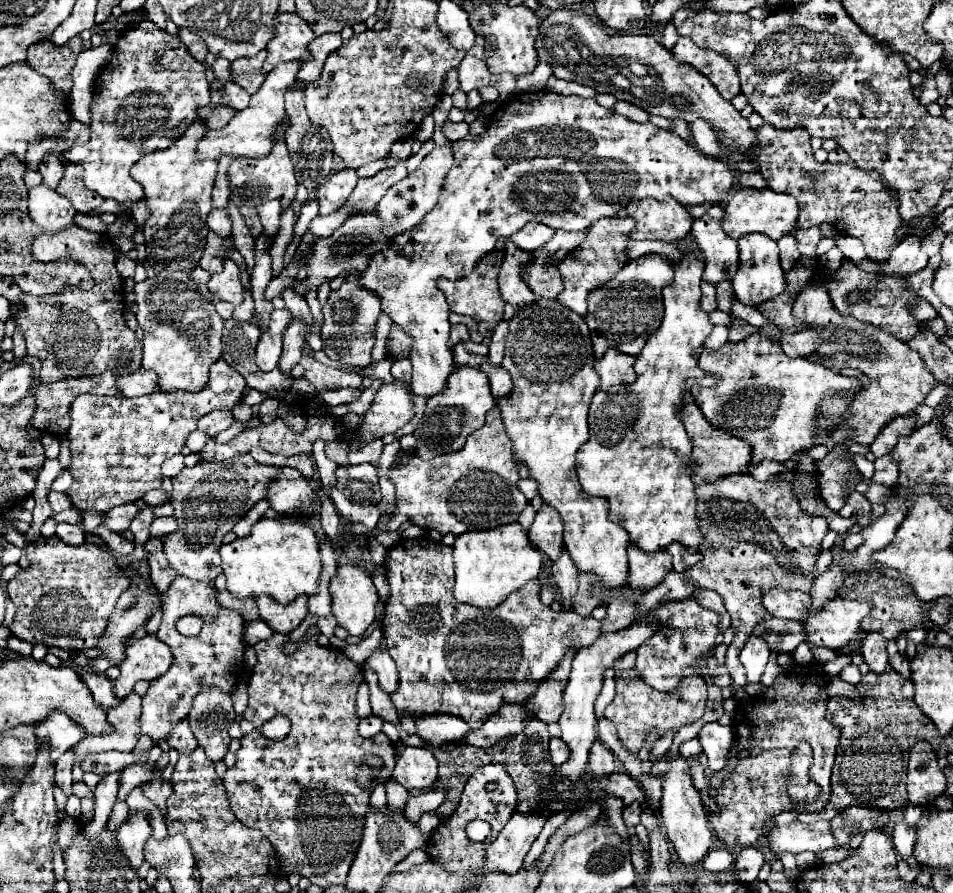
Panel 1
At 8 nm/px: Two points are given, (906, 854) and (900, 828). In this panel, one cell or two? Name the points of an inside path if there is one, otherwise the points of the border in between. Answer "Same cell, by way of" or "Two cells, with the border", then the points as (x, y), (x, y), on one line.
Same cell, by way of (904, 841)

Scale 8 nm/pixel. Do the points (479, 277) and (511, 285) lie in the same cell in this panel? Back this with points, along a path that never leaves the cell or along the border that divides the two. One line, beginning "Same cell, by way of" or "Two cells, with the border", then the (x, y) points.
Two cells, with the border (505, 303), (502, 302), (501, 294), (499, 293), (498, 274), (500, 271), (500, 262), (502, 262), (504, 252), (506, 251), (507, 239)

